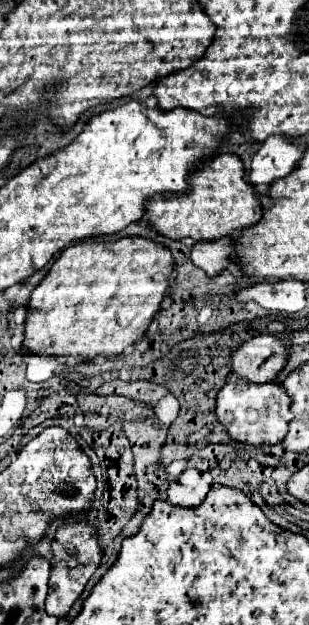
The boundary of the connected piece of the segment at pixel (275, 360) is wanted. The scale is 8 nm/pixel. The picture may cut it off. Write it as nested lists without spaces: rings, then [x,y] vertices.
[[[258,334],[232,354],[232,372],[250,382],[272,382],[288,362],[288,340]]]

